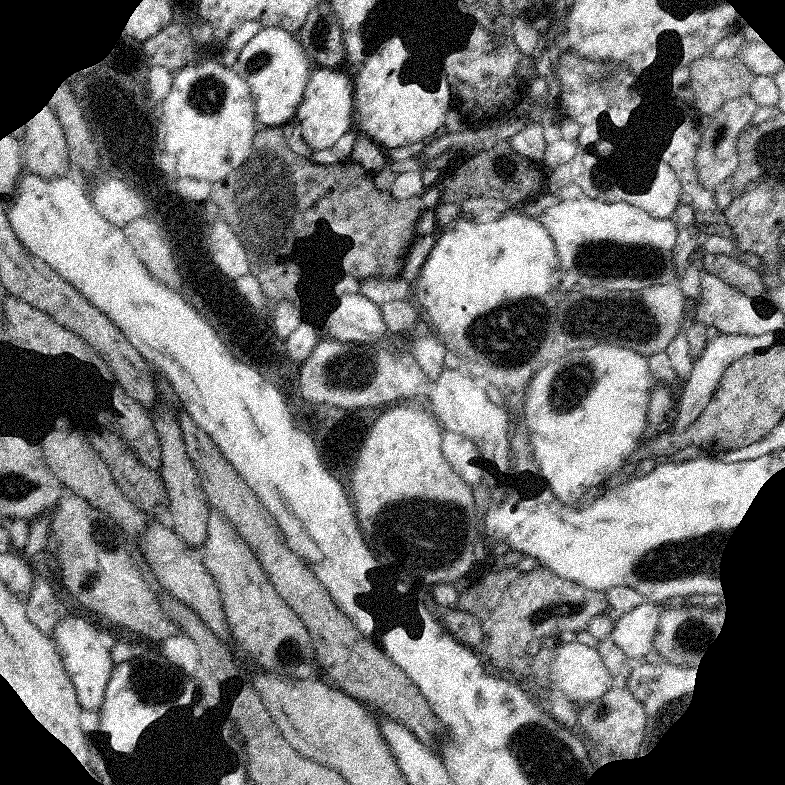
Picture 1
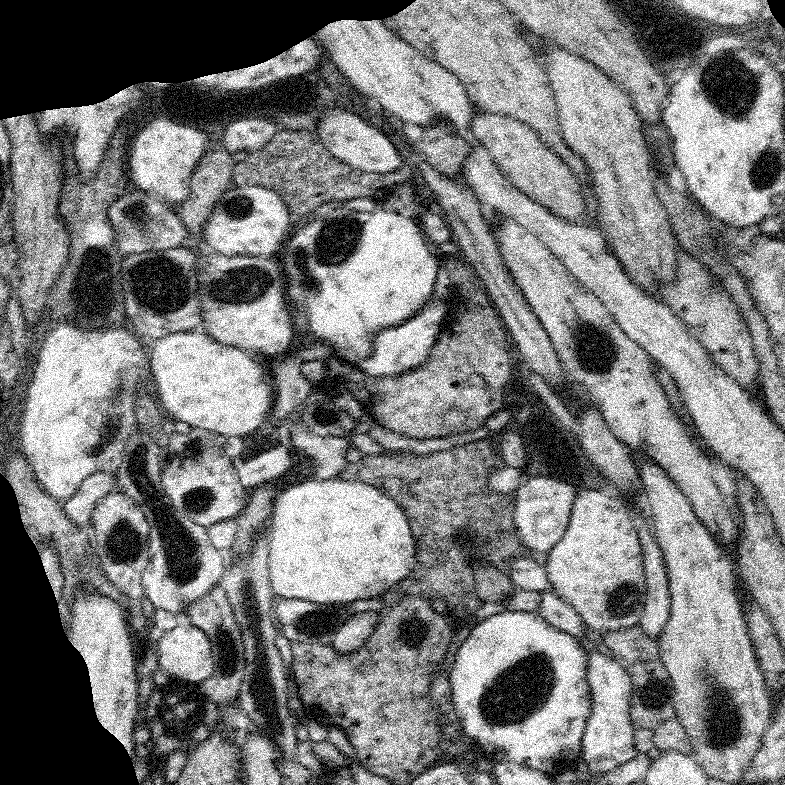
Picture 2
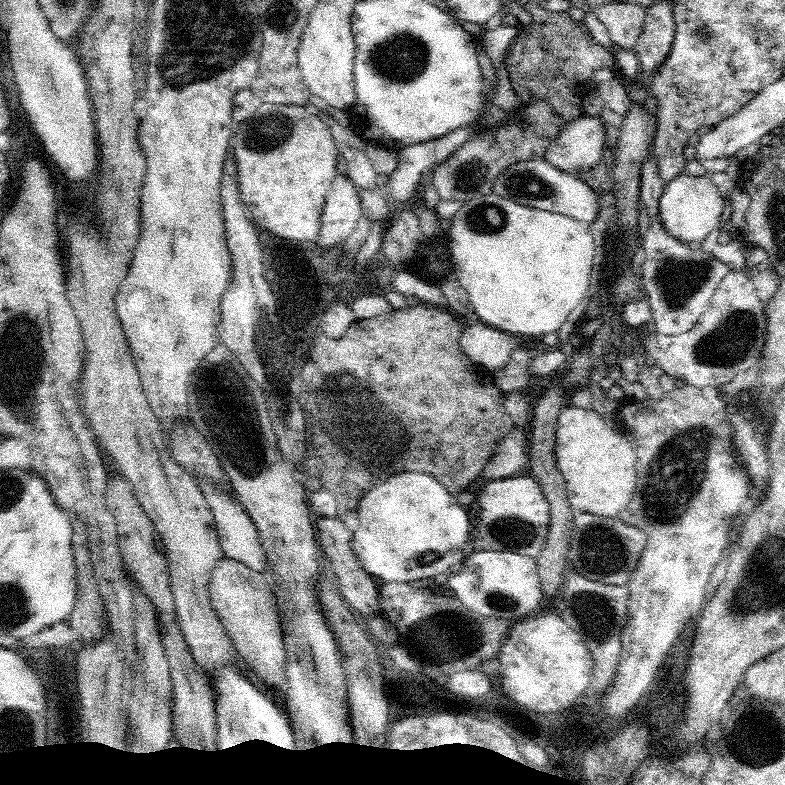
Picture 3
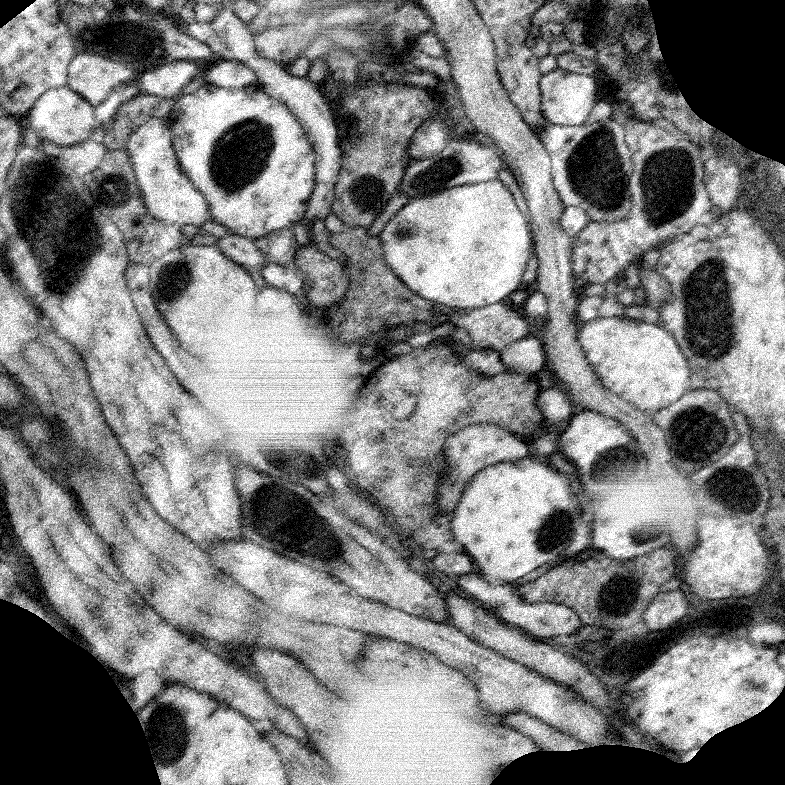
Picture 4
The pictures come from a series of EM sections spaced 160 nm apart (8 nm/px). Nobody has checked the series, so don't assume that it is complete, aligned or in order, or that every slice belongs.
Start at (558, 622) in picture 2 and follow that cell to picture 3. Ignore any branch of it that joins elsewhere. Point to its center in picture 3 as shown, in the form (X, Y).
(359, 168)

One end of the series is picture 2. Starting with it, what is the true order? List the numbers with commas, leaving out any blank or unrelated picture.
2, 4, 3, 1

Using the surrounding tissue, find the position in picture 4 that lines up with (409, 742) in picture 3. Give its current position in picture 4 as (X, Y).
(650, 703)

